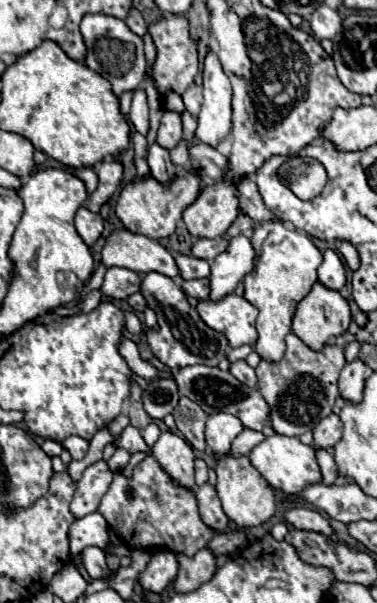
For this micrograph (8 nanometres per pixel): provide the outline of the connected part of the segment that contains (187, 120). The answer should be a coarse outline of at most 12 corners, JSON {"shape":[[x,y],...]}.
{"shape":[[186,110],[182,112],[184,138],[192,140],[196,120]]}

